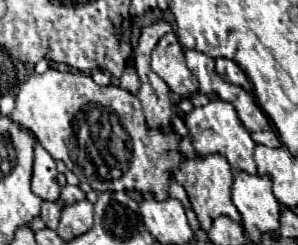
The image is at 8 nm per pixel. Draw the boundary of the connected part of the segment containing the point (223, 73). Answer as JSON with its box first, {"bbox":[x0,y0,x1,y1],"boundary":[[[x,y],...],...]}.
{"bbox":[215,58,251,92],"boundary":[[[217,58],[217,60],[215,60],[215,70],[217,70],[217,74],[219,74],[225,82],[237,84],[237,86],[245,88],[247,92],[251,90],[251,82],[249,82],[249,78],[245,76],[245,72],[243,72],[243,70],[233,62],[233,60]]]}

